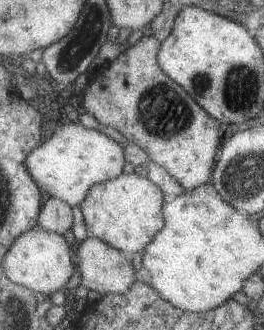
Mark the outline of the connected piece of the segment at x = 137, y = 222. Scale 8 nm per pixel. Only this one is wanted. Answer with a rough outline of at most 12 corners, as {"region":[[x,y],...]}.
{"region":[[133,172],[94,185],[80,208],[88,237],[143,252],[167,200]]}

